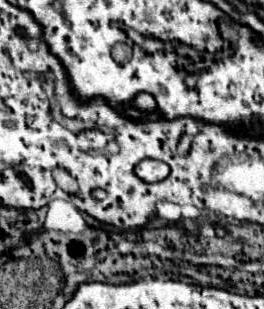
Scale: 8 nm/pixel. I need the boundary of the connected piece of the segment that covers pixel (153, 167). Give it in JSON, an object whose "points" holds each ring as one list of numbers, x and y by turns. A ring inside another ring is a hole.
{"points":[[146,158,139,162,139,166,135,168,135,174,141,180,153,184,153,182,165,180,165,176,169,174,169,166,162,161]]}

